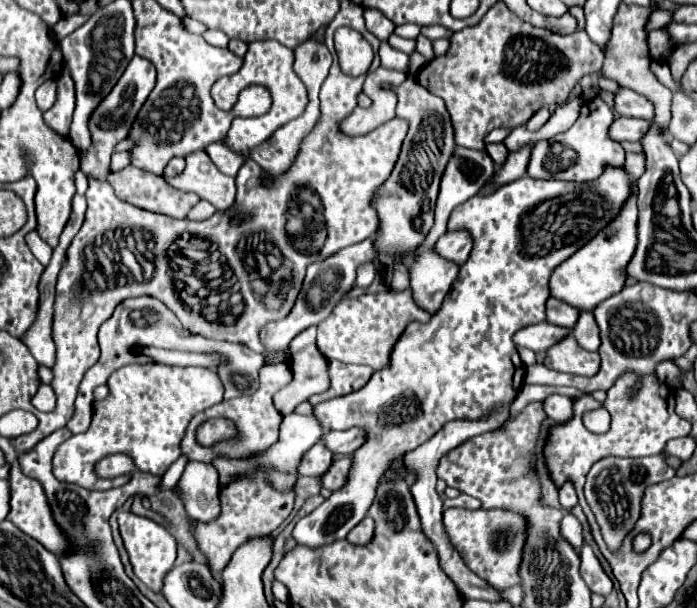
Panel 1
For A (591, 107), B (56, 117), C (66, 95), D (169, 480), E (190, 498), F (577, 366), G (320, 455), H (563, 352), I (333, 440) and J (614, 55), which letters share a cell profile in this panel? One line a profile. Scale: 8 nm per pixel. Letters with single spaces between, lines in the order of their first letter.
A
B C
D
E
F H
G
I
J

